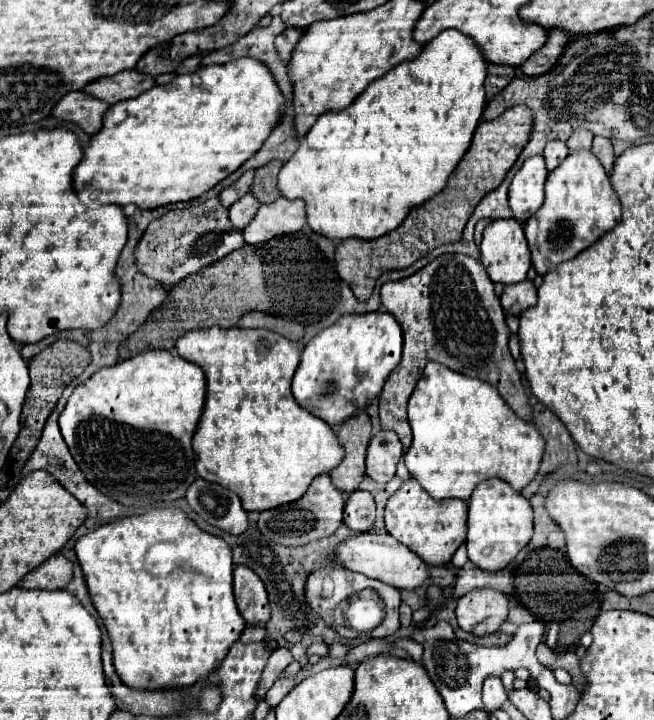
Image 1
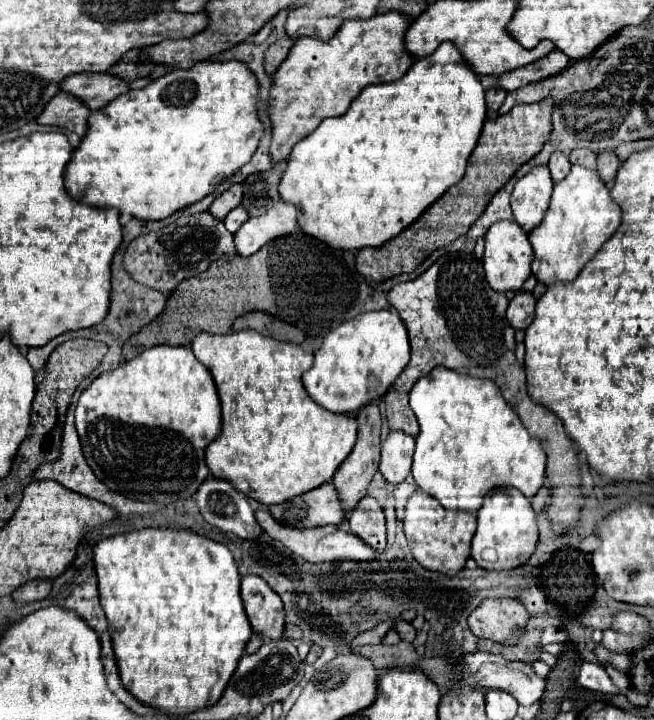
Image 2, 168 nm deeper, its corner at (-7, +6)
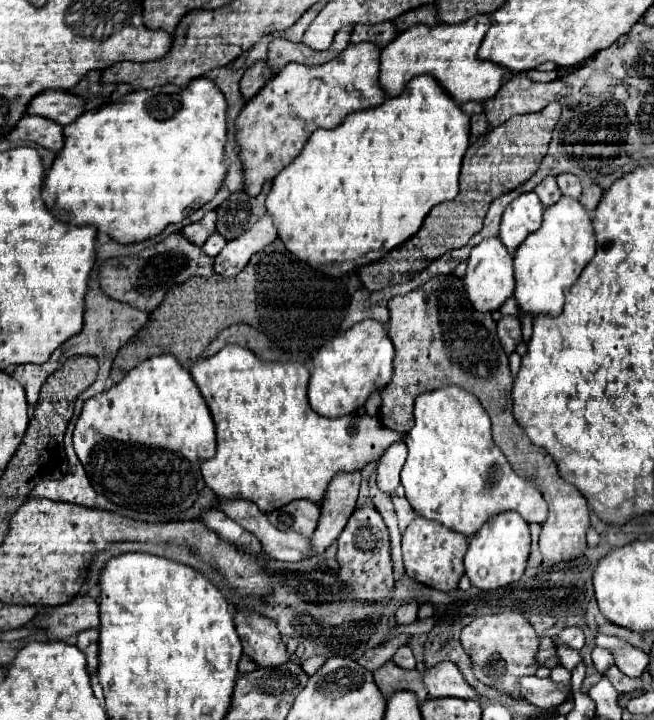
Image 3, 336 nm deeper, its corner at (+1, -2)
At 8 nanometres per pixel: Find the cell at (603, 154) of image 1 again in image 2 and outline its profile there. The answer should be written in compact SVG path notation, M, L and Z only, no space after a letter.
M603 152L597 156L597 174L601 180L605 180L607 188L613 186L617 168L619 168L619 160L617 160L615 152Z

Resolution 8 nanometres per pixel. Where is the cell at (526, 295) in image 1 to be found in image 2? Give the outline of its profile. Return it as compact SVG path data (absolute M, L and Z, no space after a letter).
M517 292L509 302L507 320L513 330L525 330L535 316L535 298L529 292Z

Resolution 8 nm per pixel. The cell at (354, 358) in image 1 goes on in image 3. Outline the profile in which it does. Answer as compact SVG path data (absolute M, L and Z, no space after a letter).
M363 320L329 340L313 358L313 372L309 378L309 404L311 408L325 418L339 418L353 414L363 408L367 398L385 388L393 376L395 348L391 338L385 332L385 326L377 320Z

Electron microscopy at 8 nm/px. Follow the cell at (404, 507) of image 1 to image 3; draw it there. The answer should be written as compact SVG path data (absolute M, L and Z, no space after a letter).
M415 516L411 520L411 524L405 528L403 540L401 540L405 572L421 584L449 592L449 590L457 588L461 576L465 574L463 556L467 552L467 542L469 542L467 536L461 536L455 530L449 530L449 528L441 526L439 522L427 520L423 516Z

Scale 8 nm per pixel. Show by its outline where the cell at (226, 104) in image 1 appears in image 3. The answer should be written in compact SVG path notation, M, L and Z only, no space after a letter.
M205 76L191 80L185 88L173 86L173 84L163 84L151 90L137 90L131 92L125 100L115 102L115 104L107 104L99 110L89 110L85 112L81 118L77 118L73 124L63 128L65 134L65 146L59 152L59 156L55 158L47 178L45 178L45 186L43 186L43 200L47 204L47 208L55 214L57 220L69 222L69 224L93 224L99 228L99 232L107 232L113 240L121 242L121 244L131 244L131 242L141 242L147 240L151 236L157 236L167 224L173 222L181 222L183 218L187 218L193 210L201 208L203 204L207 204L209 200L213 200L213 196L217 194L217 190L221 188L225 176L227 176L227 162L225 162L225 144L227 144L227 100L223 96L223 92L217 88L217 84Z

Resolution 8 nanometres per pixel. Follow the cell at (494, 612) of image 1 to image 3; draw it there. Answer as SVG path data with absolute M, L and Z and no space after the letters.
M519 612L485 614L475 618L465 630L461 630L461 646L471 656L475 676L505 694L517 696L517 678L535 674L537 670L537 662L533 660L539 648L539 638L535 636L535 630L525 620L525 616L521 616Z

